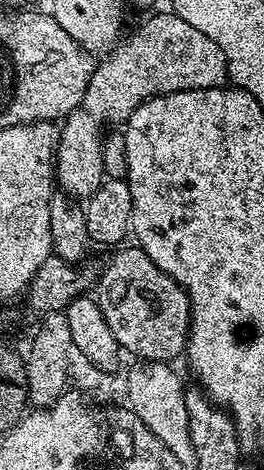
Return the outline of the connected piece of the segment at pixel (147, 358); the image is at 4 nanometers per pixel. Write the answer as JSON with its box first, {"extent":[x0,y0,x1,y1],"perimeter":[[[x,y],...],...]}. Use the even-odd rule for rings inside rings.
{"extent":[97,246,191,364],"perimeter":[[[123,246],[120,251],[104,266],[103,272],[98,273],[97,303],[101,314],[105,314],[105,322],[109,322],[109,330],[113,330],[113,338],[117,338],[120,349],[124,353],[132,352],[135,356],[140,356],[140,361],[153,364],[172,362],[184,355],[187,346],[187,333],[191,327],[191,300],[187,297],[187,292],[169,274],[161,271],[152,260],[143,253],[143,249],[138,246],[127,248]]]}

